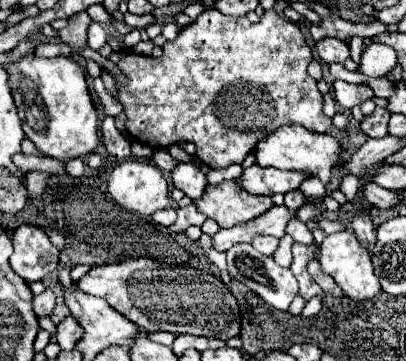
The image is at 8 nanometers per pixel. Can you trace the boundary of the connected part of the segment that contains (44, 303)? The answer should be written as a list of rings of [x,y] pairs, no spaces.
[[[46,289],[44,293],[36,295],[32,303],[34,303],[34,313],[38,317],[46,317],[46,315],[52,315],[52,309],[56,305],[56,297],[54,297],[52,289]]]

